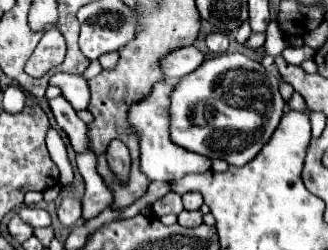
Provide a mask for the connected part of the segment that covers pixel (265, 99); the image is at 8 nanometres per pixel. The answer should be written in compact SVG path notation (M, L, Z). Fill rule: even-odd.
M222 53L206 59L196 71L182 77L170 93L170 141L182 149L208 159L226 159L230 165L246 165L268 143L282 119L284 99L278 91L278 77L264 69L260 61L244 53Z

